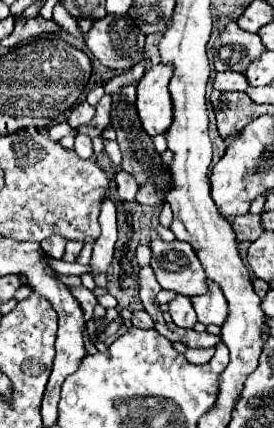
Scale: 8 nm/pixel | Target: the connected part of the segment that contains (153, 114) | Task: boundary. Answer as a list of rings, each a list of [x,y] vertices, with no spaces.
[[[155,65],[145,71],[143,79],[137,85],[137,113],[141,119],[141,127],[147,135],[155,137],[167,131],[171,125],[171,95],[169,95],[169,79],[171,67]]]

